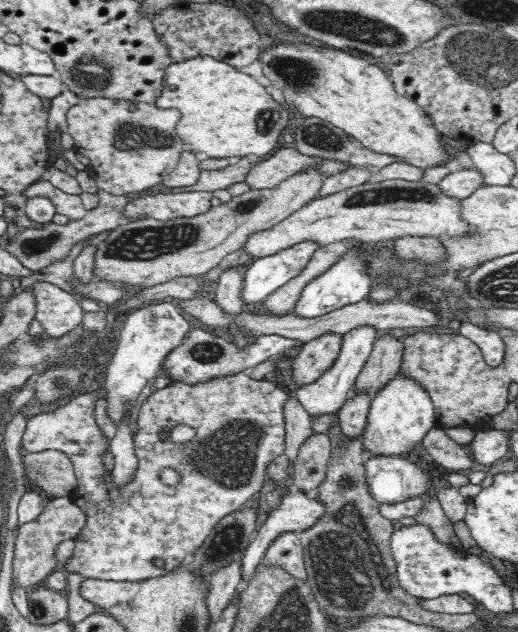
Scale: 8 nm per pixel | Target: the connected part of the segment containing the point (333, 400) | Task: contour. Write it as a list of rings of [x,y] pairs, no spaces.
[[[359,325],[351,332],[342,335],[342,349],[333,366],[325,373],[321,374],[319,380],[303,385],[293,391],[299,402],[309,412],[313,414],[337,413],[338,409],[347,401],[347,397],[356,385],[356,380],[360,371],[368,361],[369,355],[377,341],[378,328],[373,325]]]

